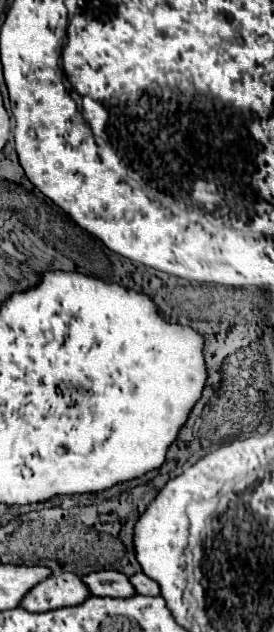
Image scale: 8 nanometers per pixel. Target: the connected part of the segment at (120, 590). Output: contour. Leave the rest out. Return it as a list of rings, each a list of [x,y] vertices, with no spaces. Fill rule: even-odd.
[[[102,570],[102,572],[90,572],[82,578],[86,588],[92,596],[110,596],[110,598],[130,598],[134,596],[134,588],[130,588],[128,576],[114,572],[114,570]]]

